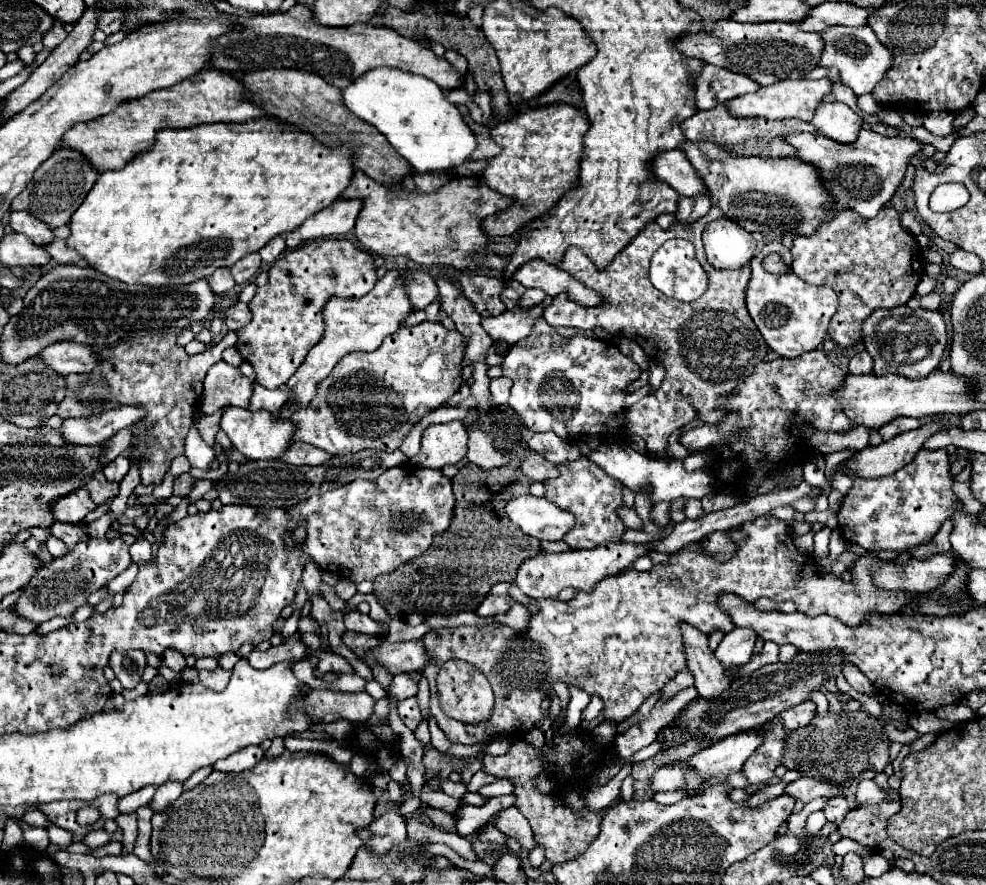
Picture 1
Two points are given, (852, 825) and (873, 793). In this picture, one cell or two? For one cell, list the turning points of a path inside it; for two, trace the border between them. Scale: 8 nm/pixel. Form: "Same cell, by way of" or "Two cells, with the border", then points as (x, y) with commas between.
Two cells, with the border (857, 807), (891, 802), (895, 796), (886, 792), (885, 789)

